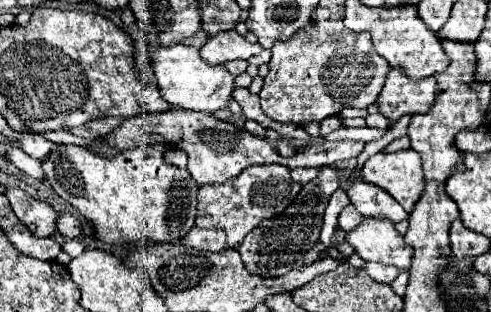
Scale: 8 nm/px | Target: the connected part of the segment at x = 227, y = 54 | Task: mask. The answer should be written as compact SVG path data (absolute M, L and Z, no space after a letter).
M226 30L224 34L216 34L214 38L208 38L206 44L200 48L200 56L208 64L224 64L228 60L248 60L250 56L256 56L262 50L262 46L246 42L236 30Z

